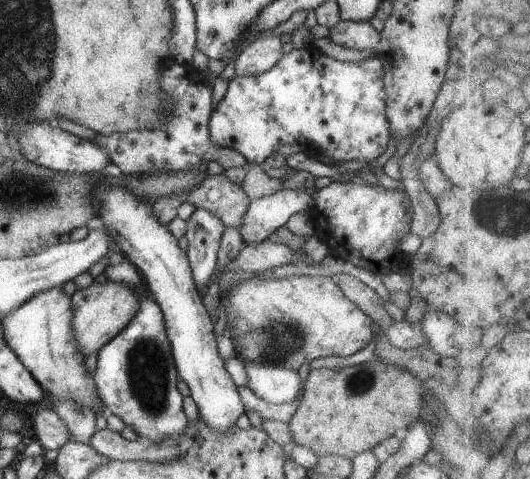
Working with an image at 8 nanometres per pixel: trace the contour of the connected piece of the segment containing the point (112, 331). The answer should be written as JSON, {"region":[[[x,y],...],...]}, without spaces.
{"region":[[[107,279],[104,284],[94,282],[85,288],[77,288],[71,296],[73,302],[72,328],[75,341],[81,348],[81,353],[88,356],[98,352],[107,342],[110,342],[139,311],[141,298],[135,288],[126,283]]]}

